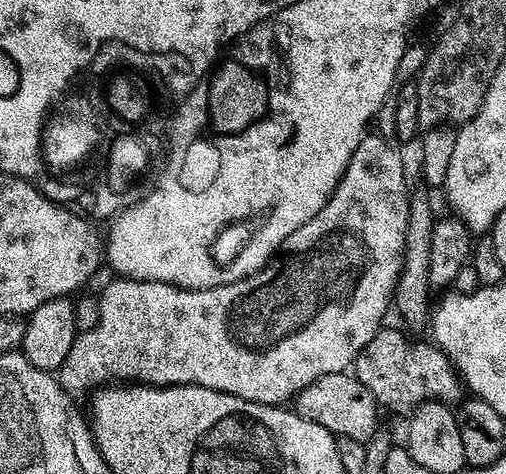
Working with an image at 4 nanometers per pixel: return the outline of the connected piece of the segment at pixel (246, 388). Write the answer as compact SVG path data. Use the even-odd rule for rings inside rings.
M373 133L363 135L360 145L348 161L348 169L342 174L342 180L338 182L334 192L330 194L330 200L326 202L324 209L320 209L320 213L316 213L312 221L300 225L296 233L292 233L283 241L278 254L270 260L269 264L256 274L249 275L247 279L192 291L184 287L174 287L171 283L153 283L143 279L114 277L98 299L100 317L96 325L92 329L75 334L72 349L68 357L64 357L62 366L56 372L56 378L62 384L62 390L67 391L69 395L81 397L85 391L93 392L111 381L125 381L130 385L148 387L203 387L235 395L253 403L282 405L287 402L285 399L293 400L305 387L312 385L312 381L325 375L340 375L347 369L353 368L354 358L362 352L364 345L368 345L368 341L372 341L372 337L383 326L382 318L385 317L386 310L391 310L394 287L398 283L398 274L402 272L402 252L404 251L406 215L410 212L410 195L408 190L406 191L406 167L402 164L402 155L397 151L399 148L389 138L387 139Z

